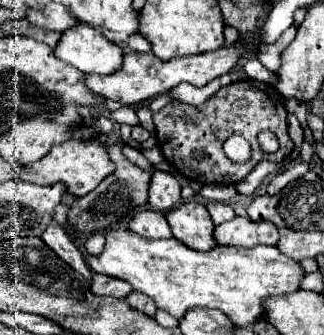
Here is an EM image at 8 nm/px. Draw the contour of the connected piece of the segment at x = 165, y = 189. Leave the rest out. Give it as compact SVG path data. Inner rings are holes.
M154 171L148 189L148 205L156 211L168 211L180 203L180 183L172 173Z

